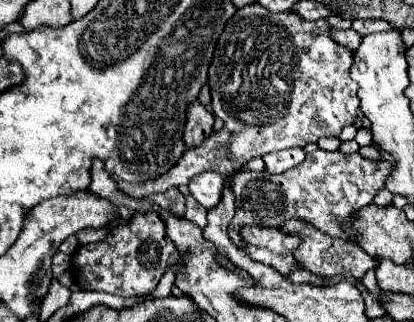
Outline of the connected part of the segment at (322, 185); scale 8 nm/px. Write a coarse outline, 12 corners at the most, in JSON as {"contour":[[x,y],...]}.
{"contour":[[316,150],[282,174],[232,176],[228,236],[246,256],[288,276],[290,252],[242,240],[236,228],[302,218],[334,238],[390,172]]}

